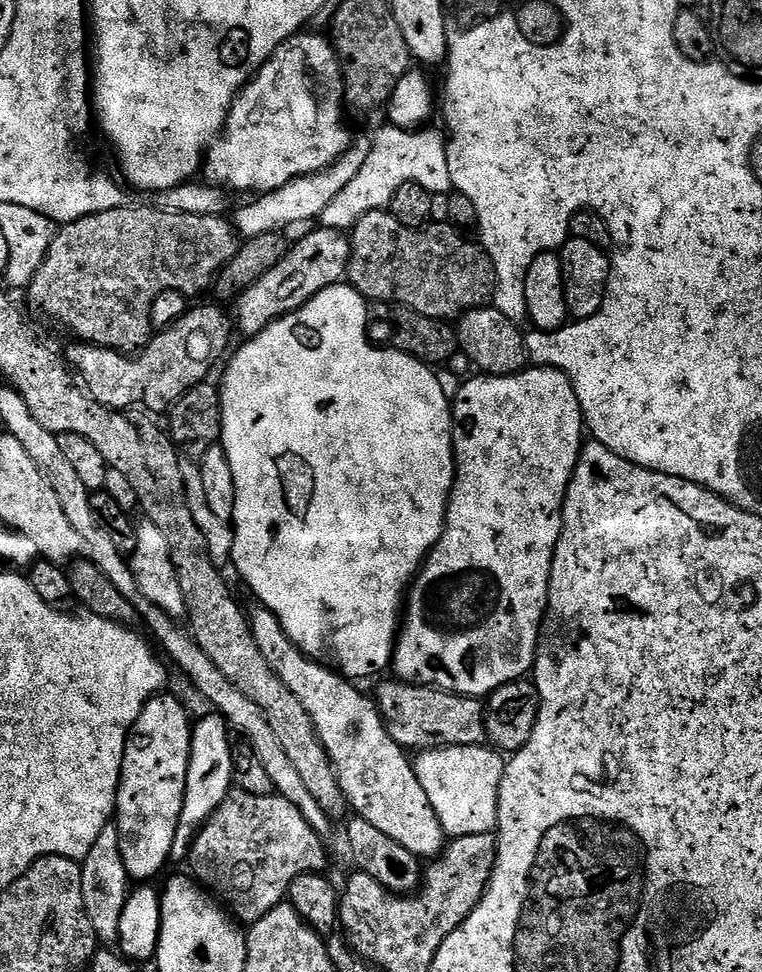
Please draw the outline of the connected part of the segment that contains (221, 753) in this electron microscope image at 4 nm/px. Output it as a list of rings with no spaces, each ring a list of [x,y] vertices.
[[[211,714],[205,720],[196,720],[192,730],[192,749],[190,750],[190,766],[186,778],[186,794],[184,795],[184,809],[178,822],[178,830],[172,847],[172,860],[178,862],[189,855],[192,841],[196,838],[202,825],[218,810],[218,806],[228,793],[233,791],[232,783],[232,745],[228,740],[230,729],[224,723],[224,717]]]

